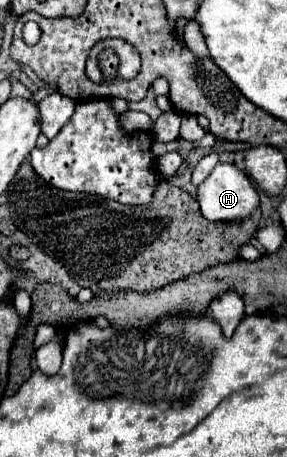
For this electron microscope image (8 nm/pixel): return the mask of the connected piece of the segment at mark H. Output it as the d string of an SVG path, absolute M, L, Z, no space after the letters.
M227 162L217 164L211 170L211 174L205 178L205 182L197 186L197 200L199 200L203 216L209 218L211 222L245 220L261 206L259 192L253 188L247 174L241 168L237 168L235 164L227 164Z

